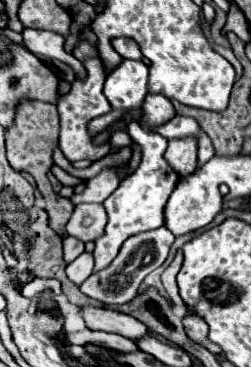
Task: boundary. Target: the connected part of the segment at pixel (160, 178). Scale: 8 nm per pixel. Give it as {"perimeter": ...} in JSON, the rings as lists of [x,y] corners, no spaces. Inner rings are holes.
{"perimeter":[[[130,122],[128,128],[136,130],[136,144],[142,150],[142,158],[140,158],[138,168],[130,176],[126,176],[120,182],[120,186],[104,200],[104,208],[106,208],[106,214],[108,214],[108,224],[104,228],[104,234],[96,240],[96,248],[94,248],[94,260],[96,260],[94,270],[96,272],[104,270],[116,258],[116,254],[118,254],[120,246],[124,244],[124,240],[128,240],[134,234],[164,226],[164,206],[166,206],[172,190],[176,188],[178,180],[180,180],[180,176],[164,160],[162,142],[166,142],[166,138],[162,138],[160,134],[150,134],[138,122]]]}

